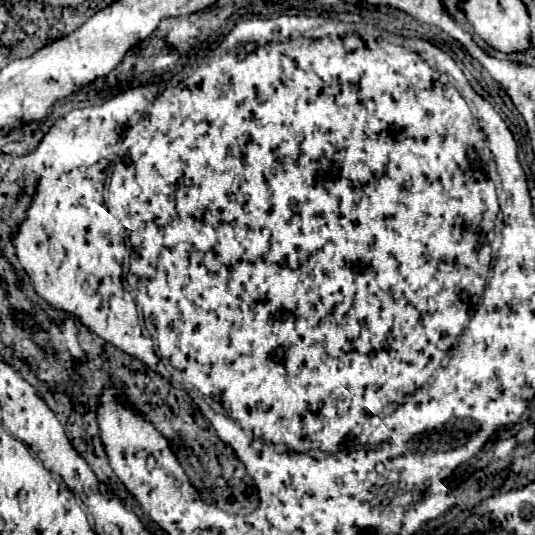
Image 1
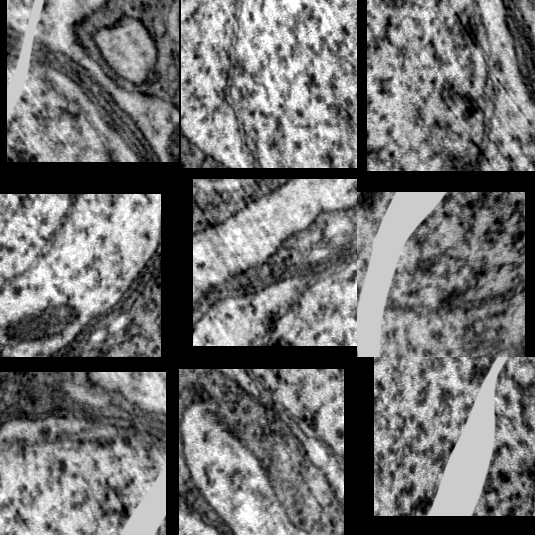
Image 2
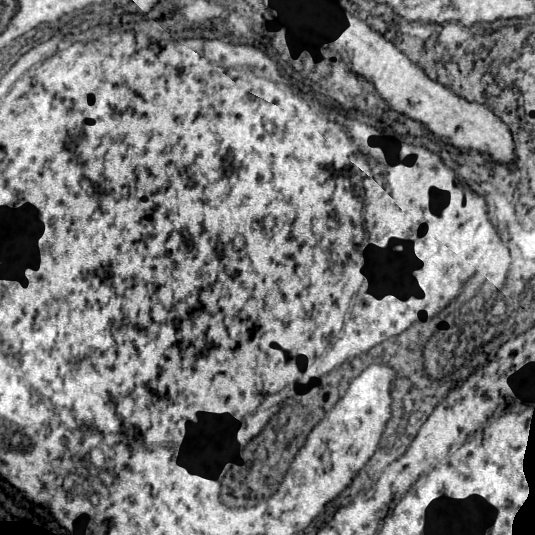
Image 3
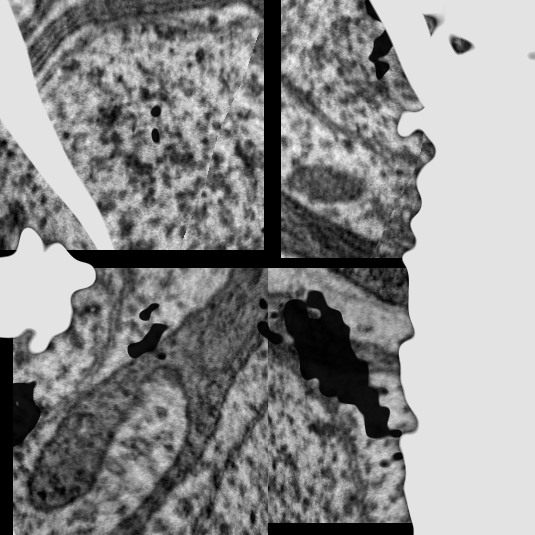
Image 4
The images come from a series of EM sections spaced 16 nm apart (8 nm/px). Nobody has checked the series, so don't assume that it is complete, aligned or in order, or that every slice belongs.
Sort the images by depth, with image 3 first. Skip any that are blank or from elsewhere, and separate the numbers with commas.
3, 4, 2, 1

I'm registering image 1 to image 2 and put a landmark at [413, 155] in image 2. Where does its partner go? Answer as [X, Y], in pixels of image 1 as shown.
[423, 291]

